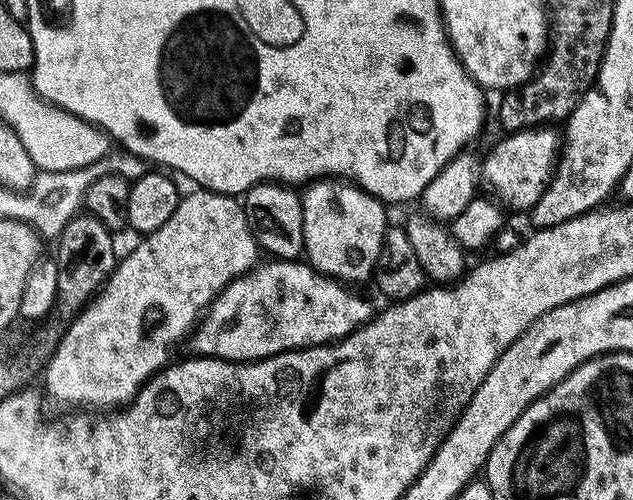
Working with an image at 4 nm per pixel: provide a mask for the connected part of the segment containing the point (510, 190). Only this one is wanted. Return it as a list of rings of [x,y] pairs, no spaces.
[[[552,126],[527,128],[521,132],[501,135],[501,140],[482,156],[479,165],[479,179],[492,187],[491,195],[505,209],[513,208],[516,212],[527,213],[536,205],[544,192],[544,187],[552,179],[558,159],[558,149],[562,140],[557,129]]]

